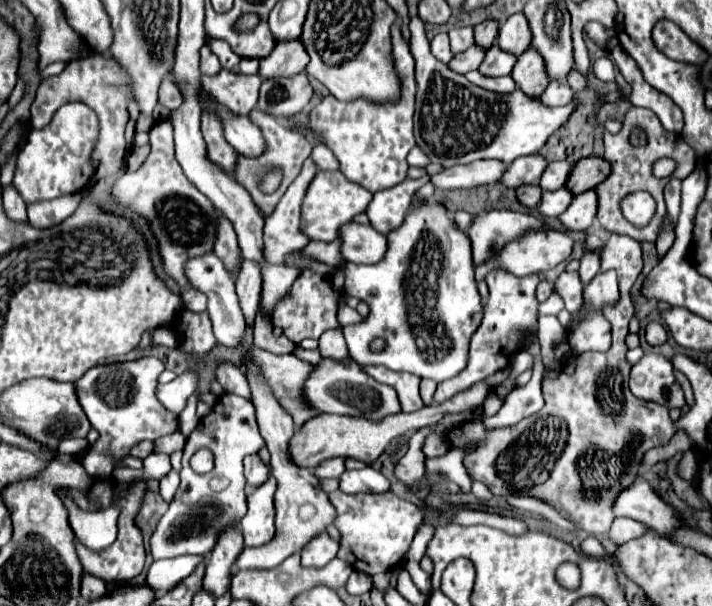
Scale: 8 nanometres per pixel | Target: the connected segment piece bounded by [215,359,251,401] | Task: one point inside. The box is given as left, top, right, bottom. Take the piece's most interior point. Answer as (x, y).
(232, 380)

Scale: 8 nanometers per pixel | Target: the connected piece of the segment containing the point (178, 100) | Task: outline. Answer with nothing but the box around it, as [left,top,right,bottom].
[159,79,183,109]

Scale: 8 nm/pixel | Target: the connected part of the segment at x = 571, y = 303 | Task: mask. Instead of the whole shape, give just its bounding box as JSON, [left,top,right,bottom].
[555,271,585,315]

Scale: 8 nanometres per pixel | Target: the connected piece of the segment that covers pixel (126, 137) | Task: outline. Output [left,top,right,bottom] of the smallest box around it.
[31,55,139,179]

